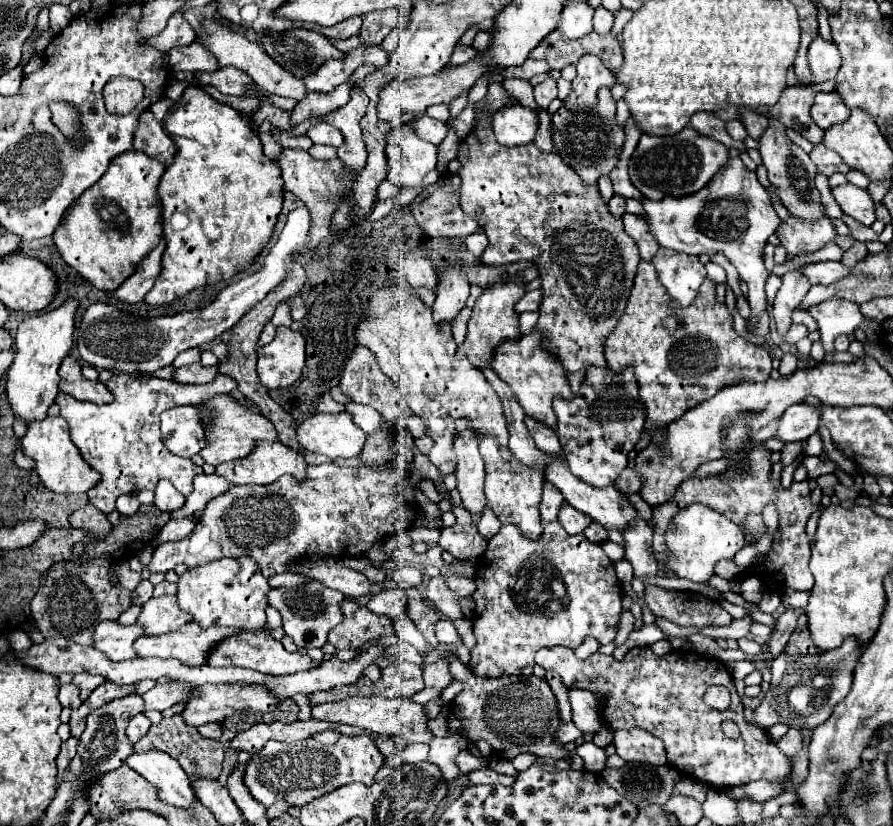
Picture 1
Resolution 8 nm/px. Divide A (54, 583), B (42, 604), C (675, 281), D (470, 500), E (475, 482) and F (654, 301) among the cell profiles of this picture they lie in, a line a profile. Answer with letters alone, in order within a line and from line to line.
A B
C
D E
F

